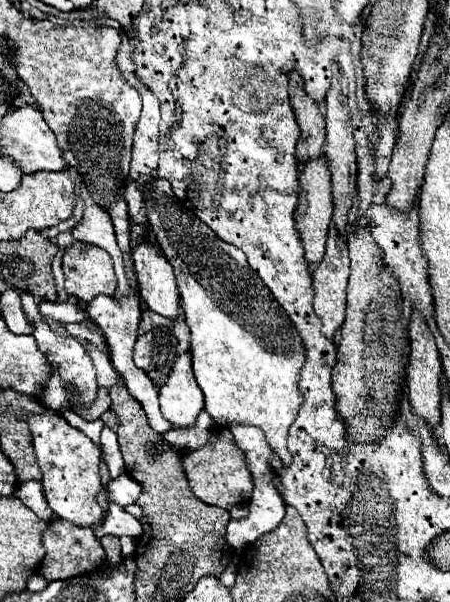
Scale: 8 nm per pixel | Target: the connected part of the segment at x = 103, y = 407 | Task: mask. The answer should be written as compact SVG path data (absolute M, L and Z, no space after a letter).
M100 388L98 390L98 398L96 398L96 402L92 402L92 406L82 406L82 408L74 408L74 412L78 414L78 416L82 416L84 420L96 420L96 418L100 418L106 410L108 410L108 406L110 406L110 398L108 398L108 388Z

